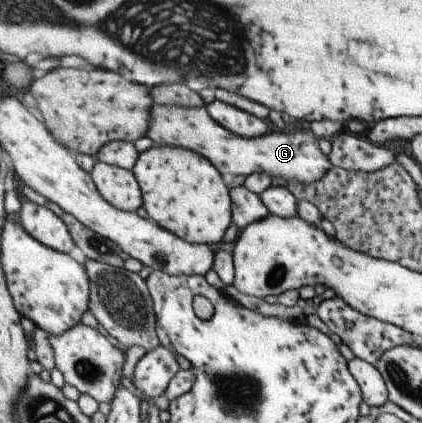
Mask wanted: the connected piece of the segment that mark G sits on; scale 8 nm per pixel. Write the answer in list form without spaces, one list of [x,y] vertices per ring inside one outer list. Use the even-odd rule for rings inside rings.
[[[152,103],[149,108],[150,118],[145,136],[154,145],[182,147],[206,158],[223,178],[246,176],[253,172],[265,172],[280,176],[284,180],[295,180],[300,184],[310,184],[319,179],[331,166],[328,157],[320,151],[316,138],[310,130],[300,128],[290,133],[272,132],[254,138],[236,136],[219,124],[216,124],[205,107],[181,107],[178,105],[161,105]]]

